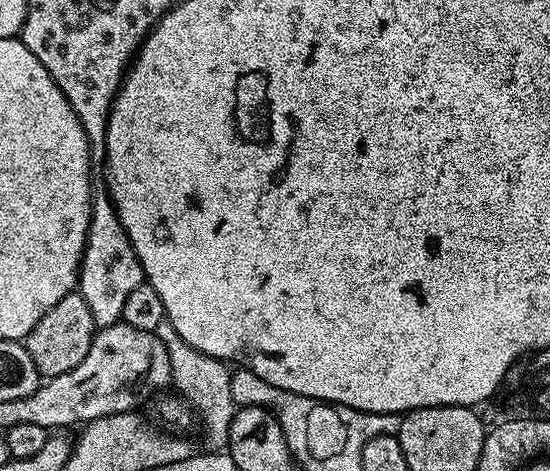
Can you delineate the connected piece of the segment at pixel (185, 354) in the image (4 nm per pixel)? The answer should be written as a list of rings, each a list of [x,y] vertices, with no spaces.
[[[162,321],[157,323],[155,334],[165,343],[167,354],[171,357],[171,380],[179,381],[178,392],[193,406],[194,412],[203,420],[203,441],[208,450],[223,451],[227,448],[229,427],[233,423],[236,405],[230,390],[230,377],[232,370],[228,362],[218,361],[216,357],[205,355],[197,351],[197,347],[189,347],[181,335],[173,327],[173,323]]]

